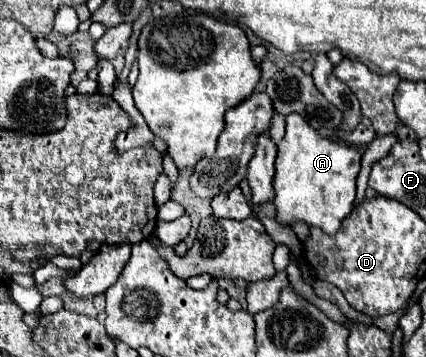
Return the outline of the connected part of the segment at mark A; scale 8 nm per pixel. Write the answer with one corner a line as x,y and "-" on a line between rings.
298,114
286,116
286,134
278,144
274,176
276,220
282,226
306,222
308,226
322,228
326,234
336,234
342,220
352,212
358,172
360,154
356,148
348,148
338,140
322,138

